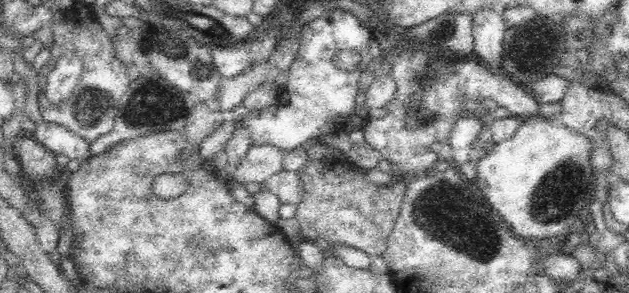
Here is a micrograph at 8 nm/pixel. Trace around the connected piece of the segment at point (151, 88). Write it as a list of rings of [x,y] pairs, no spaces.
[[[118,39],[114,49],[116,49],[116,59],[128,69],[128,77],[132,79],[132,83],[130,83],[130,89],[120,99],[116,119],[114,119],[114,129],[110,133],[106,133],[104,137],[96,139],[94,143],[90,143],[92,157],[108,151],[110,147],[114,147],[118,143],[124,143],[126,139],[144,137],[144,135],[158,133],[158,131],[172,131],[172,127],[184,125],[188,121],[188,113],[192,111],[192,107],[200,103],[196,99],[196,95],[182,91],[182,89],[176,89],[166,79],[162,79],[152,69],[150,59],[146,57],[144,49],[140,49],[140,43]]]

